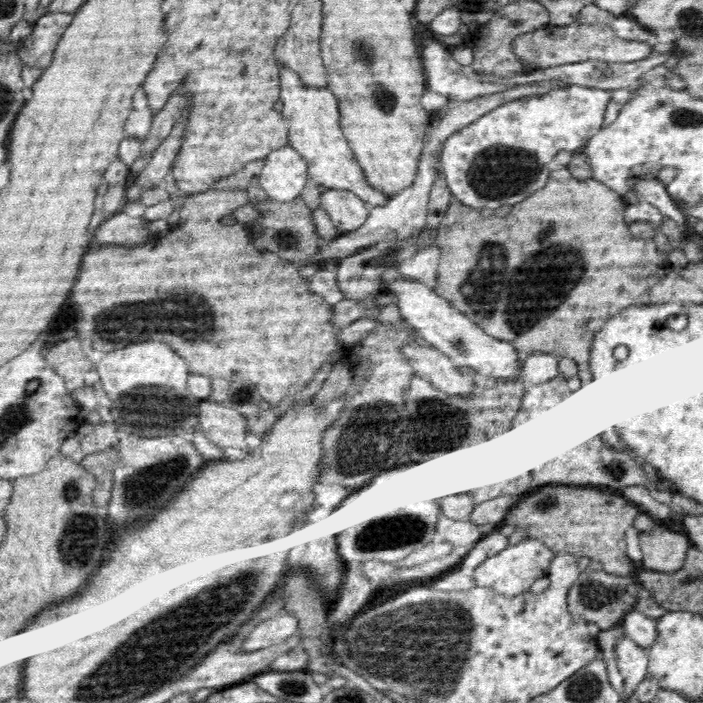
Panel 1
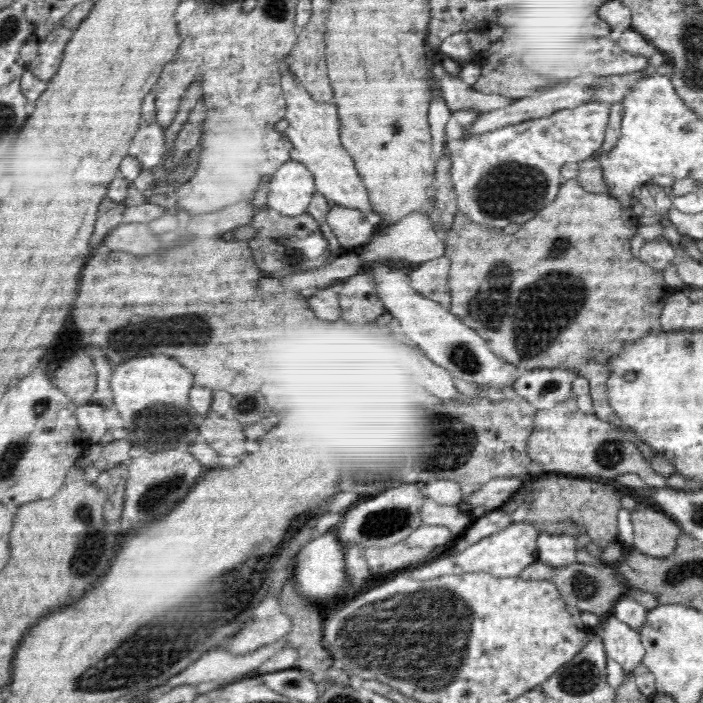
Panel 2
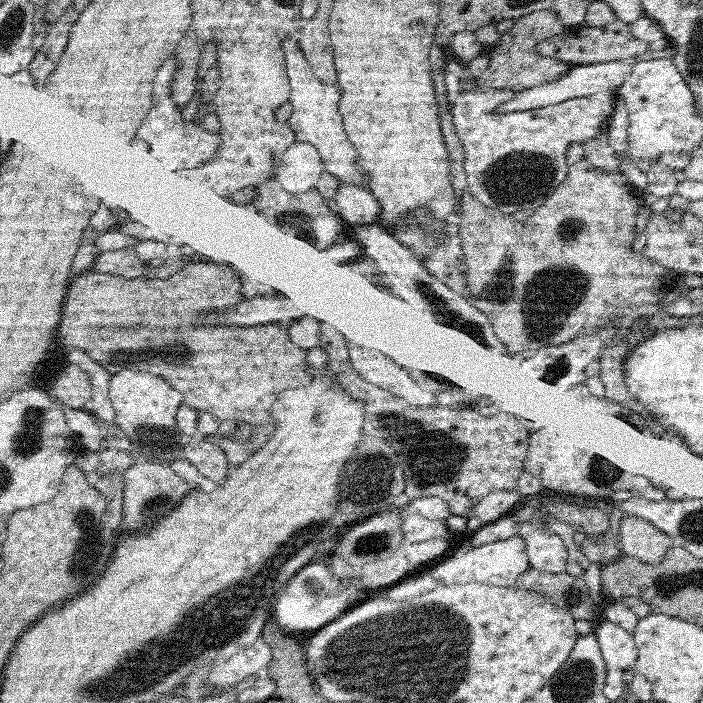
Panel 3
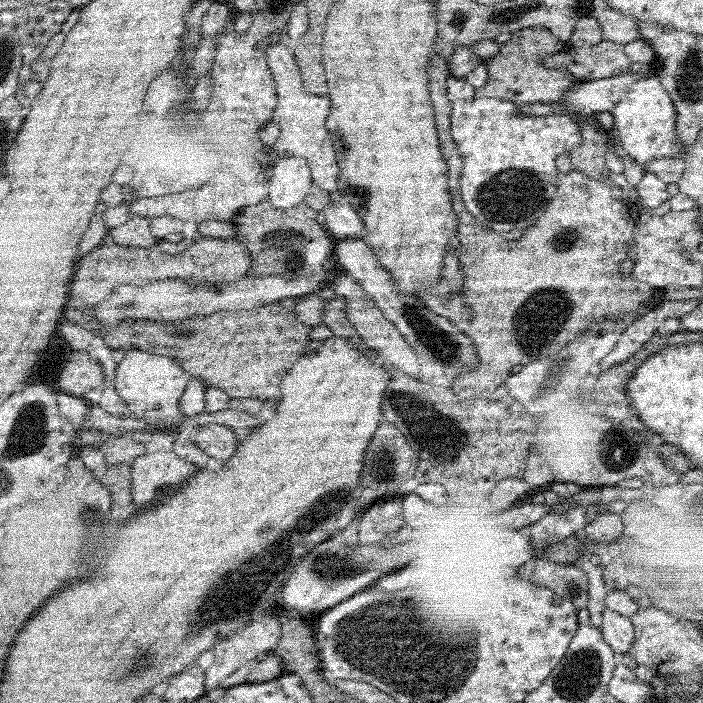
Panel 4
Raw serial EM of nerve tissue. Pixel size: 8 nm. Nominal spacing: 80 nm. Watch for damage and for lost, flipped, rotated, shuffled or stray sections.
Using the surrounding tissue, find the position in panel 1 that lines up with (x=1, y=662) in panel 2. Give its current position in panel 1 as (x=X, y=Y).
(x=5, y=672)

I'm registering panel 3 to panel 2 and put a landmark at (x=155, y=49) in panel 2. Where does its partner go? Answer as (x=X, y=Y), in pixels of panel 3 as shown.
(x=165, y=30)

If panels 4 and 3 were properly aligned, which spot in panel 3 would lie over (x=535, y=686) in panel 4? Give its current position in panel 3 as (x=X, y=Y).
(x=531, y=694)

